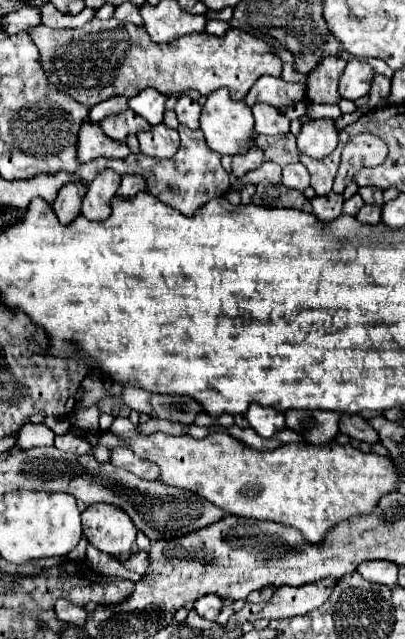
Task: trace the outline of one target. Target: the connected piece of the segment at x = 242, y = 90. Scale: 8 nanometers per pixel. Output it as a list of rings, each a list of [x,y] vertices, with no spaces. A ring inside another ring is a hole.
[[[92,18],[84,26],[82,38],[74,36],[74,30],[54,30],[48,26],[34,26],[28,34],[40,50],[38,62],[46,78],[58,90],[68,92],[76,102],[88,108],[112,96],[132,98],[146,86],[160,90],[164,96],[186,92],[208,96],[226,86],[232,100],[242,100],[260,76],[280,76],[282,68],[280,58],[272,54],[264,40],[238,28],[230,28],[222,38],[208,32],[196,32],[170,44],[156,44],[142,26],[116,18],[100,22]]]

